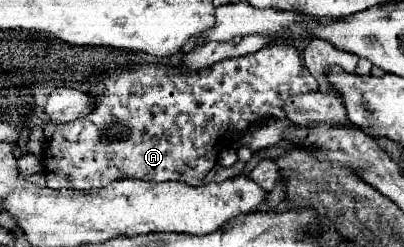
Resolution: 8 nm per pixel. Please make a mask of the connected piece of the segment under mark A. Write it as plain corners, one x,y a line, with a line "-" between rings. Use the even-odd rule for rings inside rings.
269,44
265,48
261,48
255,54
247,54
247,56
239,56
239,58
229,58
223,62
217,62
209,68
197,70
197,72
183,72
181,68
175,68
173,64
145,64
145,66
135,66
131,70
123,70
123,72
113,72
109,74
105,80
101,82
93,82
89,86
89,94
95,98
95,106
93,112
89,116
77,118
73,122
67,124
59,124
55,134
51,136
51,142
47,142
47,148
43,150
43,168
45,168
45,178
47,178
47,188
53,190
95,190
95,188
103,188
115,180
123,180
123,178
139,178
139,180
149,180
149,182
165,182
165,180
177,180
177,182
187,182
191,186
203,184
203,178
207,176
207,172
211,170
209,166
215,166
215,158
217,154
209,154
215,146
219,146
225,140
225,134
229,132
245,132
249,128
249,124
255,124
259,120
265,118
285,118
285,114
281,112
281,104
283,100
287,100
289,96
297,96
297,94
305,94
305,92
313,92
317,90
317,80
309,74
309,70
305,68
305,64
299,58
299,52
295,46
291,44

